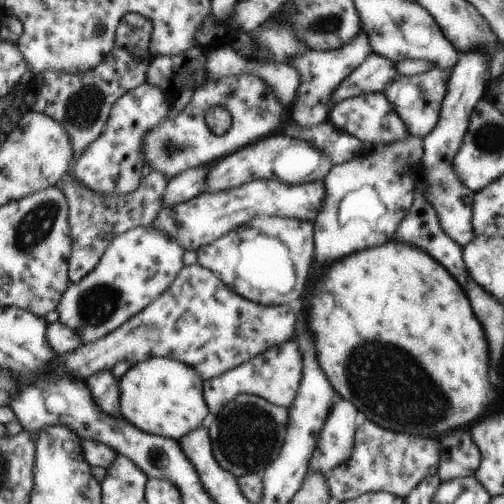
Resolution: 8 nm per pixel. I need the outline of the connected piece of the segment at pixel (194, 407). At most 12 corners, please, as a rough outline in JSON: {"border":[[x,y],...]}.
{"border":[[170,358],[120,378],[122,414],[178,441],[207,424],[204,380]]}

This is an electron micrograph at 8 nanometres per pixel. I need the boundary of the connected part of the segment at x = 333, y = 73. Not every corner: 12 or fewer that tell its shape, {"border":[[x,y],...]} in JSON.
{"border":[[366,34],[330,52],[306,50],[292,118],[324,122],[334,90],[370,50]]}

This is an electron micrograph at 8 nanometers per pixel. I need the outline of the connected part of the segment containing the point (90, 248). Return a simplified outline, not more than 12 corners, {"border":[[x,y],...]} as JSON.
{"border":[[69,171],[72,248],[79,283],[122,228],[148,227],[168,184],[152,171],[128,194],[87,189]]}

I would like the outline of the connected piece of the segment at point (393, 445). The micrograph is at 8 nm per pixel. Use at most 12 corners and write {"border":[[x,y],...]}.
{"border":[[366,419],[325,476],[332,502],[405,499],[437,474],[434,437]]}

